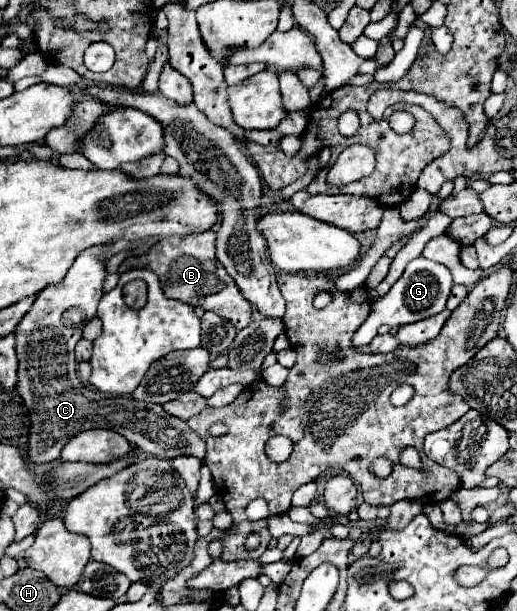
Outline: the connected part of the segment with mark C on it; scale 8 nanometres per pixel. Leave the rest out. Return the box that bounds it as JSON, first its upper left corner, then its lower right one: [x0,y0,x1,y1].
[16,245,204,463]

